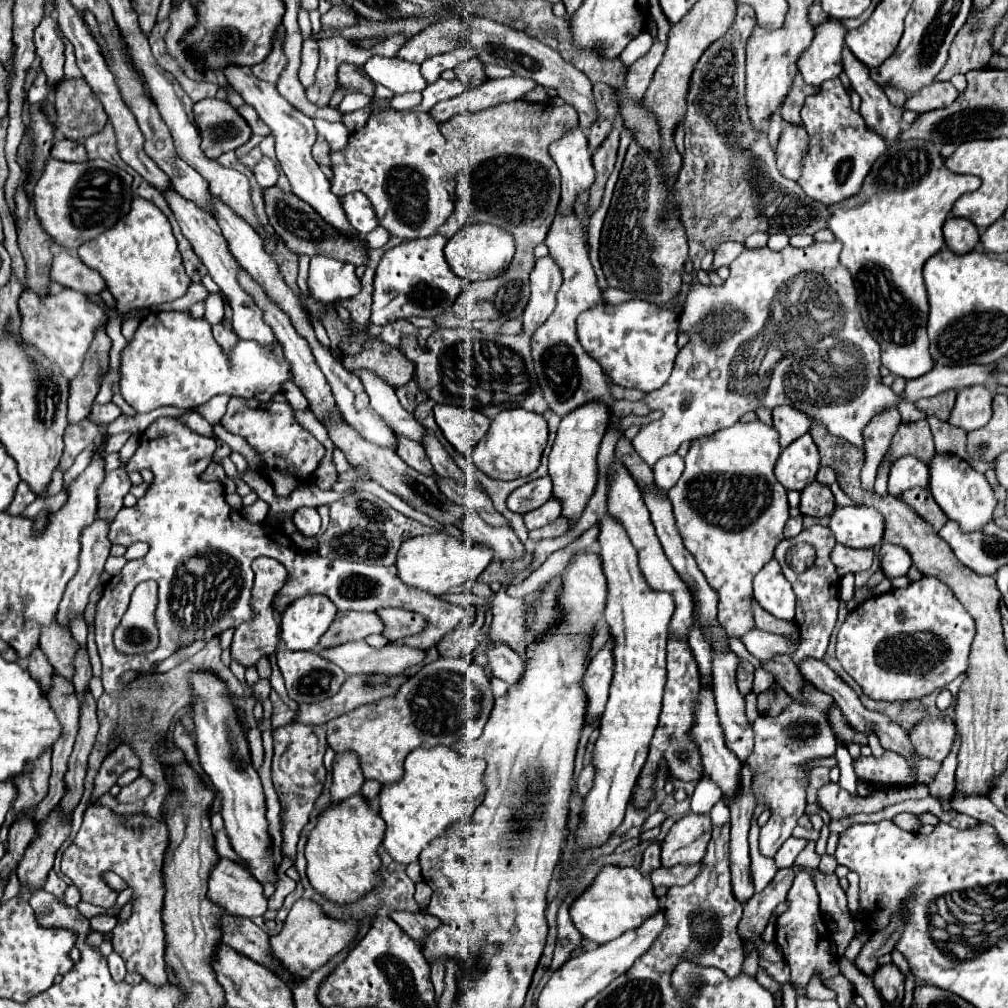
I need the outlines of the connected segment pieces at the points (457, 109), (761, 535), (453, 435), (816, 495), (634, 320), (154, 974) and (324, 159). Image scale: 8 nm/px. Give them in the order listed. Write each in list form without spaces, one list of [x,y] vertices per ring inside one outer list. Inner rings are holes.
[[[513,75],[507,79],[489,79],[485,85],[473,91],[465,91],[453,99],[437,103],[429,113],[435,121],[441,123],[463,111],[479,111],[501,101],[521,99],[525,93],[533,91],[535,87],[537,83],[533,79],[523,79],[519,75]]]
[[[761,421],[735,423],[713,435],[695,439],[685,457],[685,471],[681,479],[673,485],[673,489],[669,489],[669,501],[673,503],[673,515],[683,545],[695,557],[709,585],[719,593],[719,621],[729,637],[741,637],[755,625],[751,611],[753,577],[767,561],[773,559],[773,549],[779,541],[783,541],[783,527],[789,519],[787,491],[773,475],[779,453],[779,433],[773,427]]]
[[[435,405],[435,421],[443,431],[445,439],[455,447],[457,453],[469,455],[479,439],[487,433],[491,419],[475,409],[461,409],[453,405]]]
[[[813,481],[811,485],[807,485],[801,491],[801,505],[799,511],[803,515],[815,515],[815,517],[823,517],[833,513],[835,509],[835,499],[833,493],[829,489],[829,485]]]
[[[631,299],[621,305],[605,305],[605,309],[591,309],[577,319],[577,335],[583,349],[603,367],[603,371],[613,379],[613,383],[623,387],[635,387],[639,391],[655,391],[661,389],[671,377],[673,363],[677,357],[677,315],[671,309],[661,309],[653,303]]]
[[[91,805],[85,811],[83,817],[83,825],[77,833],[77,837],[73,839],[73,843],[67,847],[67,851],[63,853],[61,859],[61,871],[73,881],[73,885],[81,891],[81,899],[87,903],[93,903],[97,907],[103,909],[113,909],[117,905],[117,895],[119,891],[111,889],[105,881],[103,875],[107,871],[117,873],[127,887],[133,891],[131,895],[131,915],[129,919],[121,919],[119,913],[117,917],[117,927],[113,929],[113,951],[121,955],[121,959],[125,961],[125,967],[129,973],[139,973],[143,977],[143,981],[155,985],[155,987],[165,987],[169,983],[167,971],[165,971],[165,961],[163,961],[163,949],[165,949],[165,941],[163,941],[163,923],[161,923],[161,907],[163,907],[163,895],[165,895],[165,883],[163,883],[163,853],[165,853],[165,845],[167,845],[167,833],[165,833],[165,823],[157,821],[149,815],[143,813],[115,813],[109,807],[103,805]]]
[[[317,137],[317,143],[313,145],[313,157],[317,163],[323,163],[325,167],[331,167],[329,159],[329,143],[323,137]]]

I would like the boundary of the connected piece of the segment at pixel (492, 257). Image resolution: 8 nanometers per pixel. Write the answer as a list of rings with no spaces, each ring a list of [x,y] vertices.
[[[489,223],[465,225],[445,245],[445,257],[451,271],[465,281],[481,281],[481,279],[497,277],[509,265],[509,261],[513,259],[513,253],[515,253],[513,237],[501,227],[489,225]]]

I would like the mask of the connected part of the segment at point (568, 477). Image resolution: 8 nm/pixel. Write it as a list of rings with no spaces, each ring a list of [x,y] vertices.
[[[589,401],[561,419],[553,449],[549,453],[549,475],[553,479],[553,495],[563,503],[563,515],[573,517],[573,523],[583,513],[597,483],[597,451],[601,437],[609,425],[609,405]]]

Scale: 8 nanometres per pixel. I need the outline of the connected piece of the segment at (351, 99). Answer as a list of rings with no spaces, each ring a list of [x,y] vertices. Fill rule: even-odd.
[[[362,93],[347,94],[339,104],[341,113],[353,112],[357,109],[365,107],[371,102],[371,98]]]

